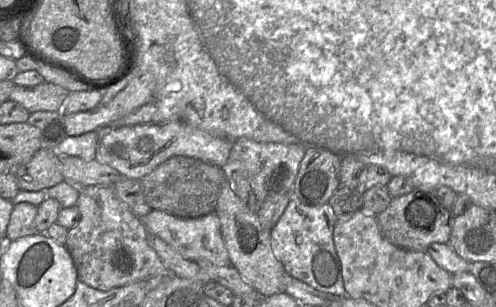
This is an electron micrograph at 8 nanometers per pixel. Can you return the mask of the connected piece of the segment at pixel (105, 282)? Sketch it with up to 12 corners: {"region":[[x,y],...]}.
{"region":[[109,187],[80,188],[65,247],[107,291],[171,275]]}

